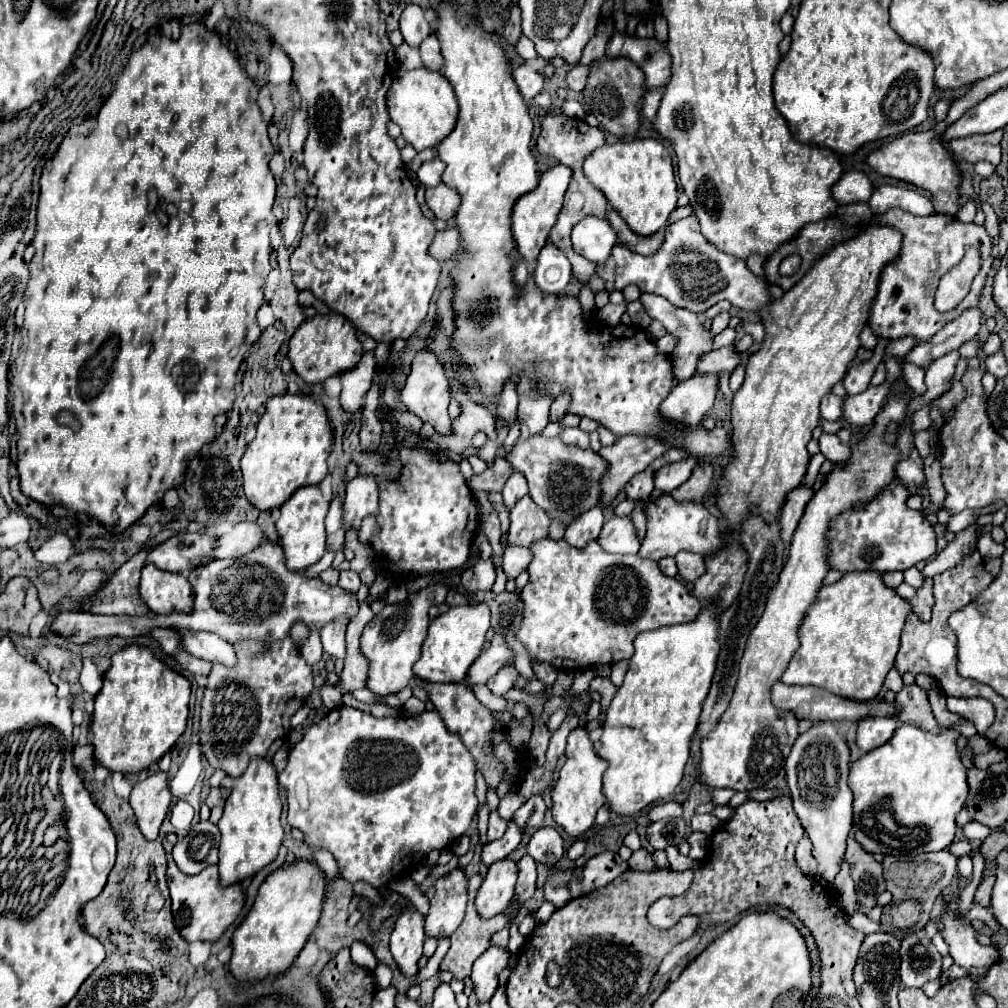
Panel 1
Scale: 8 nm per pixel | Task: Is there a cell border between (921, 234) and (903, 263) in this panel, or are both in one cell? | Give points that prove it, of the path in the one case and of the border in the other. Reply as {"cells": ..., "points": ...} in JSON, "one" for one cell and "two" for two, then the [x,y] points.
{"cells":"one","points":[[907,245]]}

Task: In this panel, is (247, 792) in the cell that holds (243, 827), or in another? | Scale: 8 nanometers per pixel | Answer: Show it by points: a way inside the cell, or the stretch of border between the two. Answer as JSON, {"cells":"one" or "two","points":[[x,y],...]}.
{"cells":"one","points":[[247,810]]}

